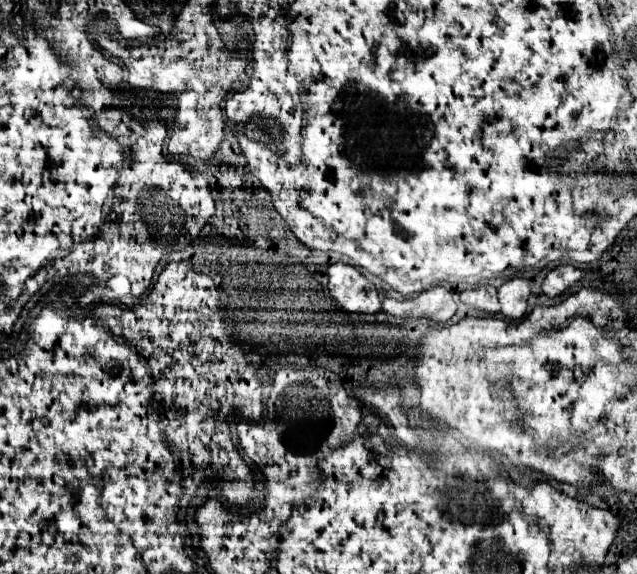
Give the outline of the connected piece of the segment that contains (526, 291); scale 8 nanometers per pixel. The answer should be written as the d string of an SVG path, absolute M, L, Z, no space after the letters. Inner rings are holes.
M513 278L499 288L499 302L501 314L505 318L521 318L527 310L527 300L531 294L531 280L527 278Z

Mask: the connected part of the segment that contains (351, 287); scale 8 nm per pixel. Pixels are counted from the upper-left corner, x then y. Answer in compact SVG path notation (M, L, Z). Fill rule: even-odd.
M337 262L327 269L329 292L347 312L373 314L381 310L377 288L355 266Z

